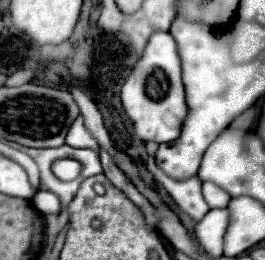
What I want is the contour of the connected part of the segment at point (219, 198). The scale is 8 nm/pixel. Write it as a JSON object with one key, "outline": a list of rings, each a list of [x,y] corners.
{"outline":[[[211,182],[203,184],[203,196],[205,196],[205,202],[209,204],[209,208],[225,208],[231,198],[225,190],[221,190],[219,186],[215,186]]]}

